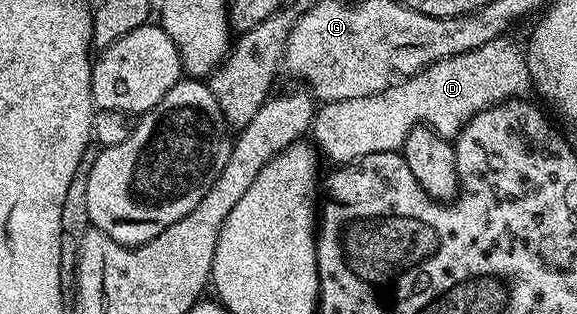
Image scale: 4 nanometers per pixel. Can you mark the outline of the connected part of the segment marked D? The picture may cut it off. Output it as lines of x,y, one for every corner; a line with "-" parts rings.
501,37
490,41
486,45
482,45
478,49
473,51
467,51
461,55
454,55
449,59
442,59
437,63
431,63
424,70
417,72
416,75
411,75
409,79
401,79
392,84
392,86
387,87
385,91
380,91
376,95
371,95
370,97
350,97
350,101
334,101
333,103
320,103
317,106
316,113
312,117
312,126
310,128
310,139
314,144
317,152
321,156
324,155
328,159
333,159
333,164
343,165
345,163
352,163
355,159
361,159
366,157
370,153
382,153
383,151
395,151
399,152
404,145
404,139
410,133
410,129
417,125
423,125
425,127
431,127
432,130
437,131
439,135
445,137
455,137
462,128
464,128
465,123
467,123
471,115
476,115
479,111
485,111
487,107
492,107
496,103
503,103
505,99
511,99
513,97
520,97
525,94
524,90
529,90
530,80
528,77
528,56
516,43
511,43
508,37

